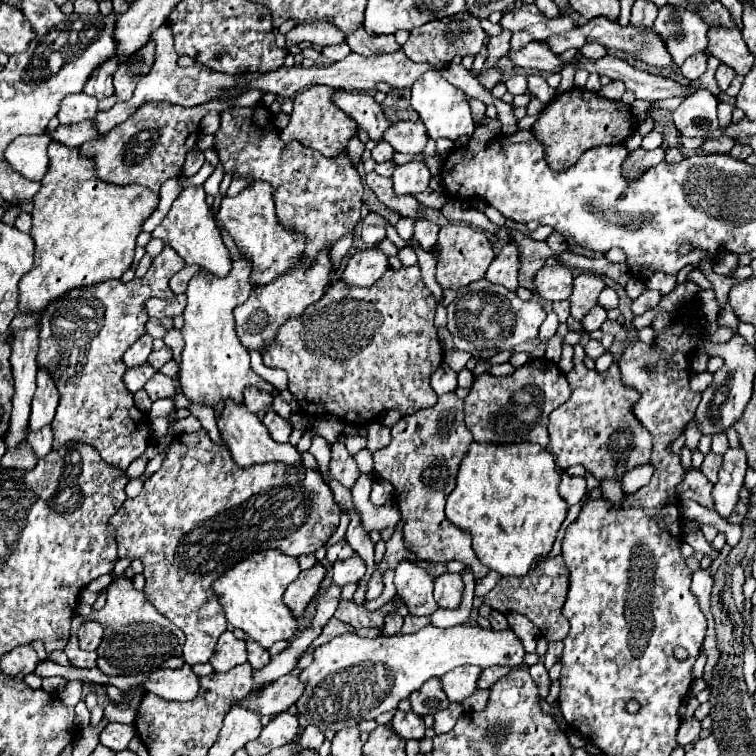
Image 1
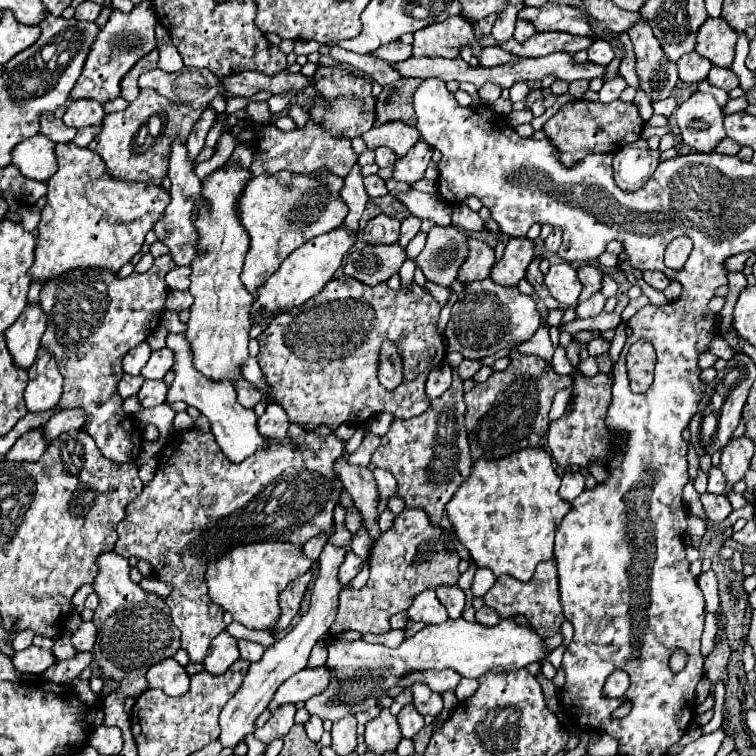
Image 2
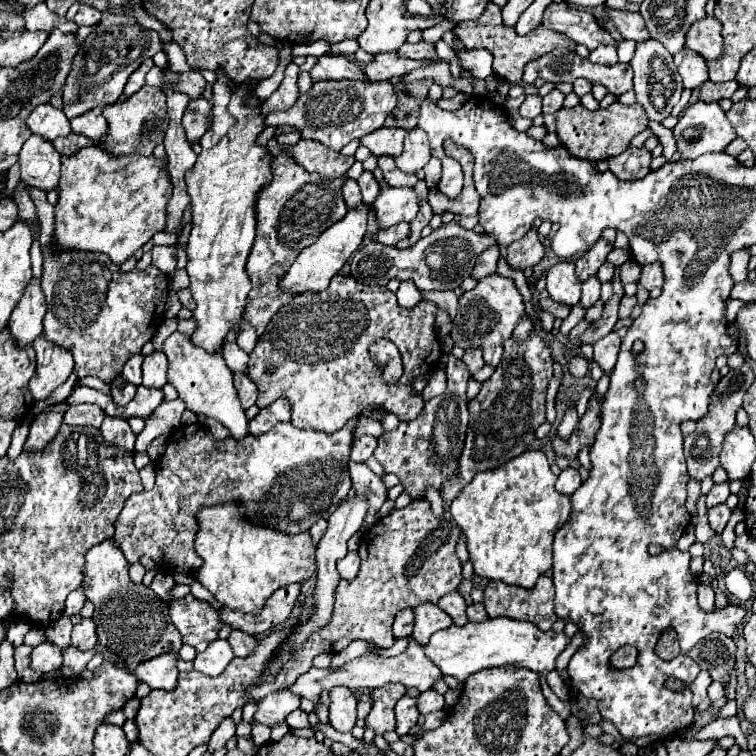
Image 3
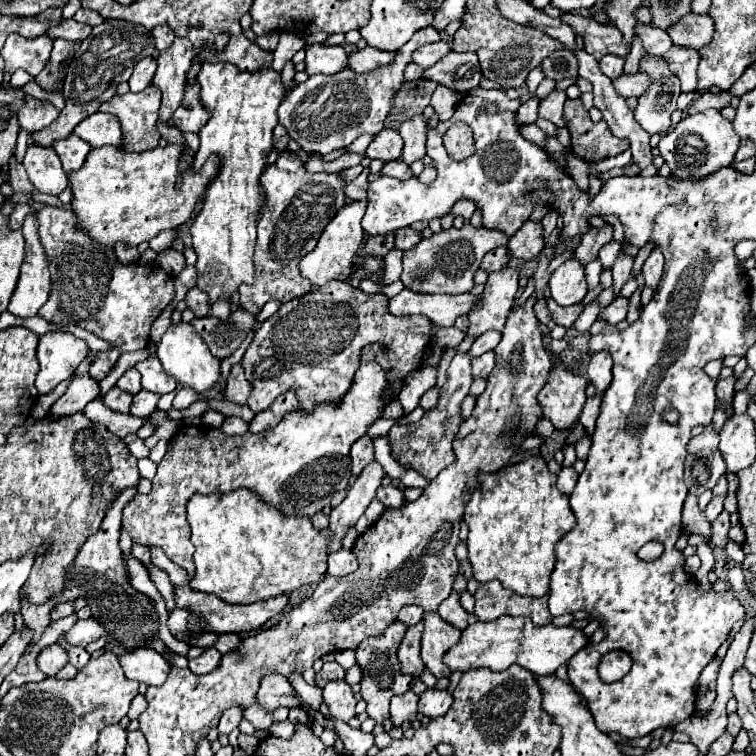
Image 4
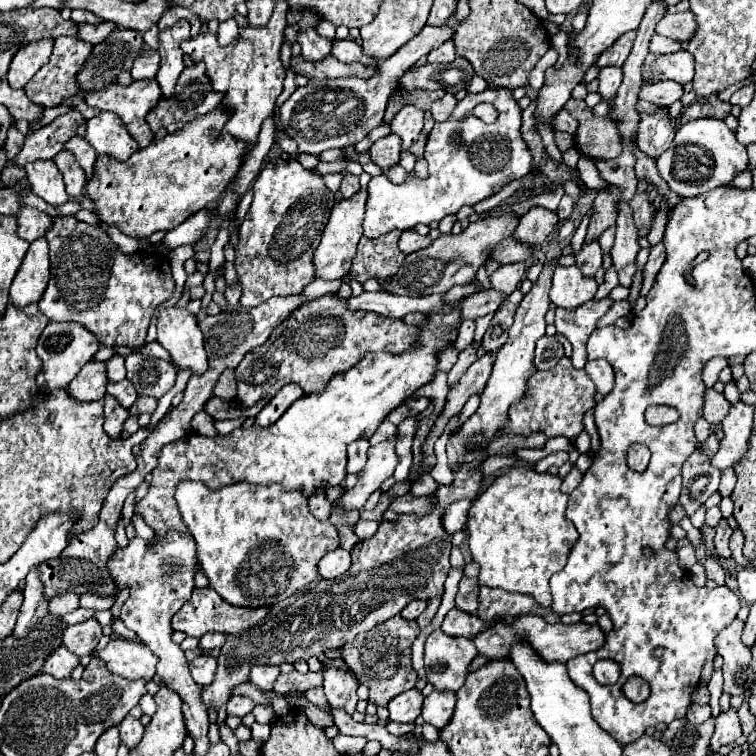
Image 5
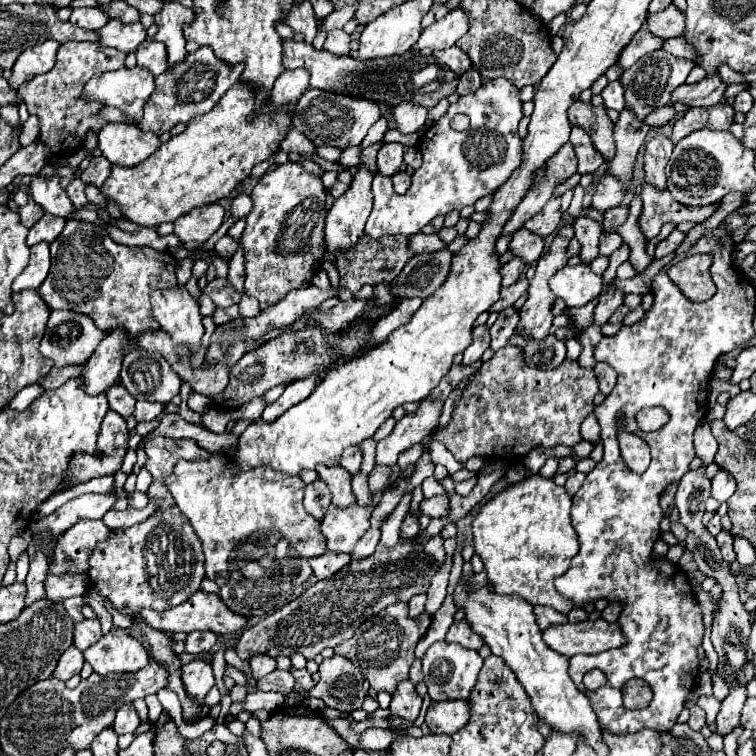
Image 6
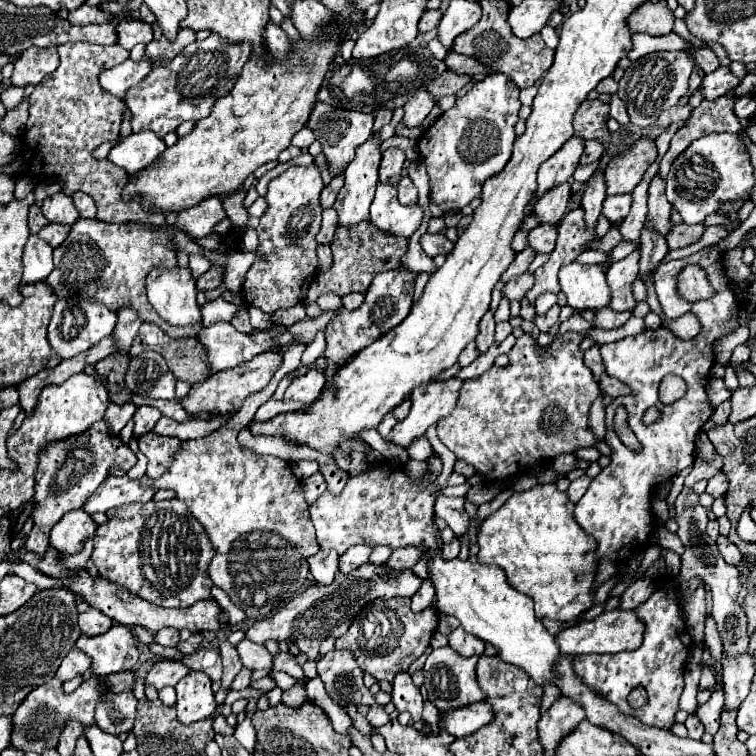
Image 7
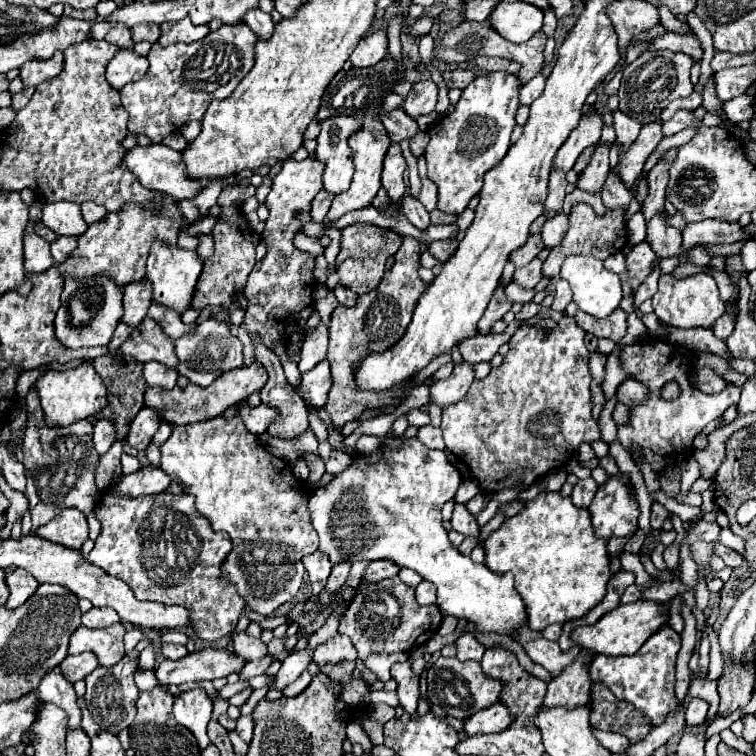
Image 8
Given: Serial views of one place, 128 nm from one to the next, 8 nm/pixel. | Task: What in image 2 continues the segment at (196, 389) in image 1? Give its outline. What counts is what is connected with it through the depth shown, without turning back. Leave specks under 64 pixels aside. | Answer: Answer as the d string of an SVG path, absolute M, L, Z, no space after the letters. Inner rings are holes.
M238 164L222 166L202 180L204 200L198 202L200 216L196 220L196 228L200 234L200 256L192 262L190 294L194 296L194 304L190 306L190 320L184 336L192 348L192 362L196 370L214 382L230 380L236 384L236 380L242 378L242 366L248 360L248 332L252 328L248 312L254 296L240 280L242 264L248 252L248 234L234 210L234 202L242 194L248 178L250 172L242 170ZM206 204L212 206L210 212Z

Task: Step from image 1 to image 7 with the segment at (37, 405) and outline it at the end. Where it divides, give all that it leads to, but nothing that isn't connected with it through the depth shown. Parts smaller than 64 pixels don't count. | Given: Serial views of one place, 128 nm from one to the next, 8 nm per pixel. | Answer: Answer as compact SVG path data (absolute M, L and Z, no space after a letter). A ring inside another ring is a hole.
M58 298L54 306L54 314L48 326L48 342L58 358L74 358L80 352L86 352L102 338L110 336L116 326L116 314L98 302L88 302L84 298Z

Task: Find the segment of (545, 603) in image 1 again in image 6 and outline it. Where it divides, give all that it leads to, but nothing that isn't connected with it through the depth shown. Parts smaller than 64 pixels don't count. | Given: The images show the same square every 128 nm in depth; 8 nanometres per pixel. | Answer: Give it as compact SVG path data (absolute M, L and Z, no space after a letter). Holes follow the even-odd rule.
M546 606L544 608L544 616L542 616L542 628L550 626L550 624L566 624L566 616Z

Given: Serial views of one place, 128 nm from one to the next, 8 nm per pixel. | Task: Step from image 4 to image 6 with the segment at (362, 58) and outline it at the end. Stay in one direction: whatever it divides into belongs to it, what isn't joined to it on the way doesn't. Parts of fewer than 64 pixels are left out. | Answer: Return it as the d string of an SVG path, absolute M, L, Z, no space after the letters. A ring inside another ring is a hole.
M332 30L328 32L328 38L324 42L324 50L336 54L336 56L352 56L350 50L350 36L344 30Z

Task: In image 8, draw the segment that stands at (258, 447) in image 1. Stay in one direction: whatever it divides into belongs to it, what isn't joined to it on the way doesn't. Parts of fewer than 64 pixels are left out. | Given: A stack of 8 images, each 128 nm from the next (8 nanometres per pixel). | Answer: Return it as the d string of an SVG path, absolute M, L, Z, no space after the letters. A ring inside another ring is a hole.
M154 244L148 256L146 264L146 278L152 284L152 300L166 310L174 310L178 314L184 314L190 308L190 300L194 296L194 288L198 284L200 272L202 272L202 260L196 252L180 250L180 248L168 248L162 244Z

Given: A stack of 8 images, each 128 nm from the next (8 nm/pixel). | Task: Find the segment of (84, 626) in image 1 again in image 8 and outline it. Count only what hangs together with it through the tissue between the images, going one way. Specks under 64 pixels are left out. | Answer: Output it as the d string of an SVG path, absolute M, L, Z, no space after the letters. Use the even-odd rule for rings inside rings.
M92 608L86 614L82 614L82 624L86 628L108 628L118 620L118 614L110 608Z

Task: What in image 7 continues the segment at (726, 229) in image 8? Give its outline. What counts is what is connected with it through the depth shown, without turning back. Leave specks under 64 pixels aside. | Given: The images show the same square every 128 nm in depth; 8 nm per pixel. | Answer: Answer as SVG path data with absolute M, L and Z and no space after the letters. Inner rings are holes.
M680 224L680 226L672 226L672 230L666 236L668 242L668 250L676 250L676 248L684 248L692 242L698 242L700 236L704 232L702 224L696 226L688 226L688 224Z

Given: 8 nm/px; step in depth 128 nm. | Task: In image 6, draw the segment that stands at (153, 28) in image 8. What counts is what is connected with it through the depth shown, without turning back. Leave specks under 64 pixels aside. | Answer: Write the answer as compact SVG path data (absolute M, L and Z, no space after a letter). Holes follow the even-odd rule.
M110 20L104 28L98 30L98 44L112 46L122 52L134 52L136 46L146 38L146 30L140 22L136 24L122 24L120 20Z

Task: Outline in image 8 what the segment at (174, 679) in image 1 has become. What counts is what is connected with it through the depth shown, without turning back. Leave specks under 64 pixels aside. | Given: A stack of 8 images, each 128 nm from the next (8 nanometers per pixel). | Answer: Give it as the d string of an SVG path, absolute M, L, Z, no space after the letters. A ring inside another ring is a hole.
M120 622L108 628L98 628L98 630L80 626L78 632L70 636L68 654L80 654L90 650L96 654L100 666L110 668L112 664L122 660L122 656L126 656L124 634L126 634L126 628Z

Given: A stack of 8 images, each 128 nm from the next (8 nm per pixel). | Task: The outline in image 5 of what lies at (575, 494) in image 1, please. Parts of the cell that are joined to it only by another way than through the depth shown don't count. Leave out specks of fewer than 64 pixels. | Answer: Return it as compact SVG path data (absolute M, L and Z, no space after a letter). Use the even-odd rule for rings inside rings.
M572 468L570 474L562 480L562 488L560 488L560 490L562 490L564 494L570 494L570 492L580 484L580 480L582 480L582 472L580 472L578 468Z

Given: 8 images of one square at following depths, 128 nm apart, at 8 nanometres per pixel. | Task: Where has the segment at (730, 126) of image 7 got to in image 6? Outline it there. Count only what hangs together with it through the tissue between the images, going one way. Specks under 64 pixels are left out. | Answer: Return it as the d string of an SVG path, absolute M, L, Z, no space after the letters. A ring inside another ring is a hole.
M720 102L710 108L690 108L684 112L676 122L672 130L672 142L676 144L680 138L688 136L694 130L700 128L712 128L712 130L728 130L734 118L734 110L728 102Z

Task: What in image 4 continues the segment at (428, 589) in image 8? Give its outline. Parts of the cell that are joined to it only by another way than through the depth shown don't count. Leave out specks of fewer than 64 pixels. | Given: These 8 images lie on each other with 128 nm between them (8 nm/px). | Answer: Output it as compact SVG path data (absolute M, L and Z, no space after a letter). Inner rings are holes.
M404 606L400 612L398 612L398 620L402 622L402 624L406 624L406 626L414 626L414 624L418 624L420 620L422 620L422 608L418 608L418 606Z

